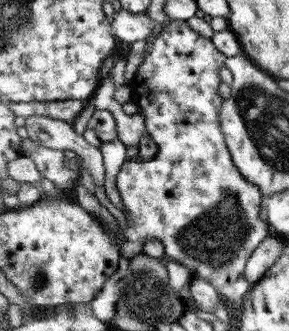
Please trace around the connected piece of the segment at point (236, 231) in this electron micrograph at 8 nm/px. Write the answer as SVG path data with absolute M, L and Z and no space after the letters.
M173 20L153 42L153 49L147 53L143 66L129 85L133 88L134 101L141 106L140 114L147 117L147 133L157 141L159 152L150 160L139 160L140 156L130 160L118 176L118 190L128 211L122 253L134 259L145 252L148 240L161 241L167 260L173 257L175 261L181 261L194 272L195 277L207 279L220 295L226 296L235 308L239 308L253 286L245 275L246 264L273 232L268 221L259 216L261 190L255 183L247 182L239 172L220 124L219 110L223 98L218 91L221 84L219 71L226 62L226 56L211 39L199 36L187 20Z

